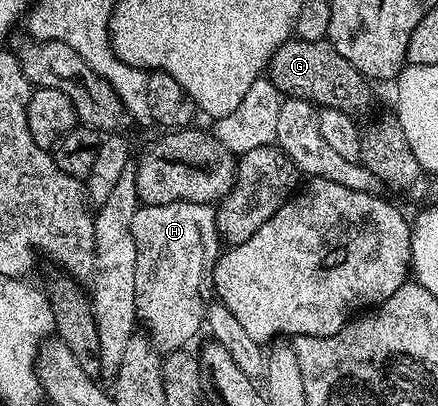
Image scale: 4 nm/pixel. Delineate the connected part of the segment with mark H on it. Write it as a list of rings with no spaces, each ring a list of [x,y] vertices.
[[[200,202],[142,204],[132,218],[132,238],[136,242],[136,310],[138,320],[155,348],[163,354],[182,348],[198,331],[203,331],[208,299],[202,291],[214,275],[214,263],[220,255],[218,214],[211,205]]]

